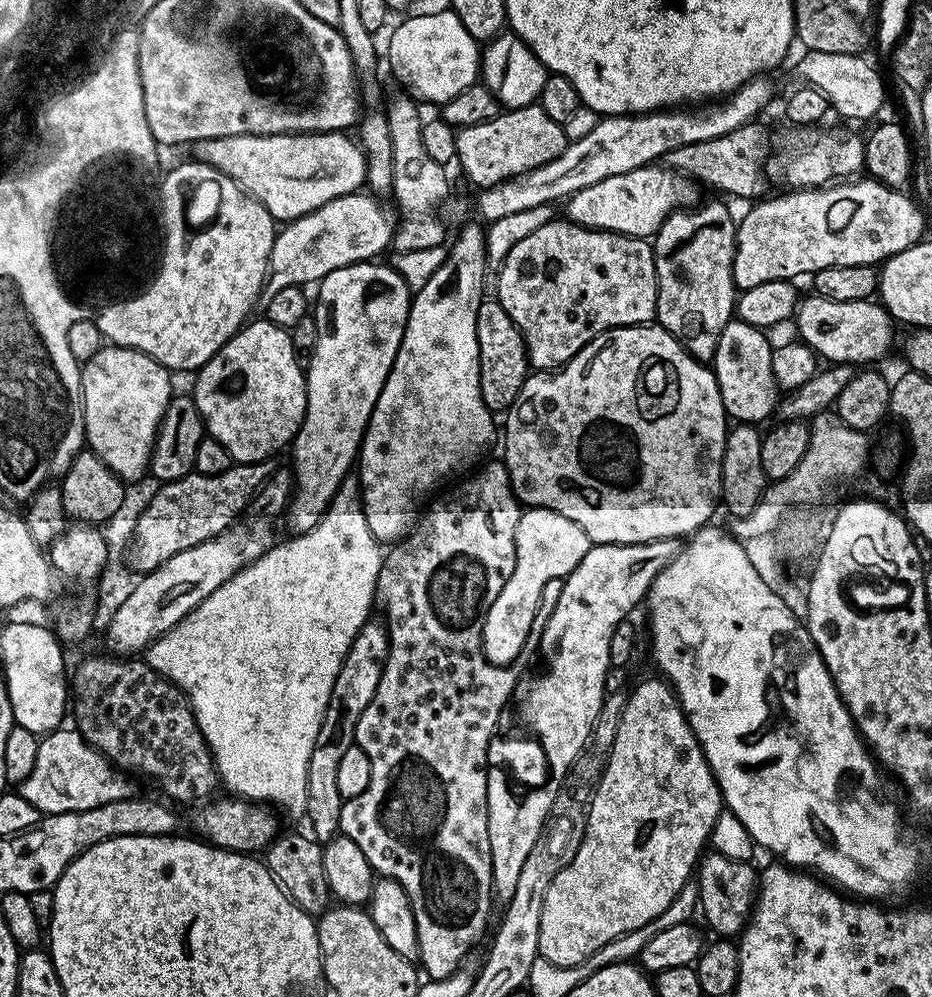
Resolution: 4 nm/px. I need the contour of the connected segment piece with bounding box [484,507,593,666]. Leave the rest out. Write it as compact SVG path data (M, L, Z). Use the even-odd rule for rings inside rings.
M525 507L521 511L518 530L514 534L516 565L484 619L484 656L491 664L512 666L517 663L515 660L527 646L532 627L533 632L537 627L536 615L540 612L544 587L551 580L560 582L569 576L574 566L586 558L592 545L586 530L582 530L578 522L570 522L570 518L562 518L562 514L554 510Z

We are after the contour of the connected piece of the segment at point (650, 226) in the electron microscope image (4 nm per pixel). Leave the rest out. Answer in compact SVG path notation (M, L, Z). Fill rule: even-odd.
M659 163L647 164L638 170L630 170L630 174L614 174L614 178L602 178L602 182L578 190L566 201L566 216L574 224L597 228L599 232L652 238L670 213L701 203L700 192L701 185L689 176L673 172Z

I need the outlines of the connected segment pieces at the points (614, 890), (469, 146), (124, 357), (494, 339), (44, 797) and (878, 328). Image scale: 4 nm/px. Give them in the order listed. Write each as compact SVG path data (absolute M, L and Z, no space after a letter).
M644 680L640 684L644 691L644 708L648 711L640 728L634 730L629 717L620 720L608 765L604 767L600 784L588 806L588 825L582 846L578 846L574 862L563 868L558 878L550 882L550 890L546 890L542 926L538 926L538 946L540 955L558 966L574 966L590 958L594 950L606 946L610 938L638 930L658 918L658 914L662 914L693 879L714 822L722 810L720 785L692 728L684 722L674 725L656 712L660 703L677 703L671 684L660 680Z
M539 103L501 111L493 120L466 126L456 134L458 164L464 167L470 179L486 180L484 182L499 182L526 175L558 158L565 147L564 125L549 118Z
M105 346L98 354L94 354L94 358L83 361L80 395L84 402L84 434L87 447L125 482L140 480L149 471L156 431L159 430L168 403L173 398L169 373L169 369L164 368L157 360L133 348Z
M486 298L478 306L476 333L478 334L482 402L486 402L486 406L493 414L507 413L508 409L516 403L518 394L530 375L528 351L524 345L524 339L518 326L510 318L510 314L502 310L499 300L495 298Z
M61 726L41 739L34 770L30 770L30 778L26 778L18 785L18 791L22 798L26 798L26 802L30 802L30 806L34 806L44 816L53 816L78 810L94 810L94 806L106 806L106 802L129 800L134 795L134 788L127 779L131 780L98 749L86 743L75 727Z
M815 294L805 295L801 299L794 317L794 325L800 333L799 339L812 347L813 352L821 361L833 364L850 364L853 366L868 366L871 360L880 360L888 352L892 344L892 315L885 310L884 305L869 298L858 302L830 302Z

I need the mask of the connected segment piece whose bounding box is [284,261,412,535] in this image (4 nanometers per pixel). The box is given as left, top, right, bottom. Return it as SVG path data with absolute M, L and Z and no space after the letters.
M360 261L356 264L351 264L346 267L339 267L338 270L332 270L330 274L323 277L316 290L318 290L318 298L315 297L315 306L312 310L312 315L315 318L315 325L318 328L318 342L315 344L309 359L310 364L306 366L305 380L307 382L307 413L300 425L299 431L292 443L292 451L294 450L294 466L292 465L292 473L294 477L294 486L292 499L285 511L286 522L293 535L300 535L306 530L312 530L324 516L328 505L331 504L333 497L336 496L337 490L340 488L341 482L345 476L351 471L351 464L355 463L359 455L360 441L364 436L364 430L368 425L368 420L372 416L372 410L377 404L380 397L382 386L385 385L385 380L389 376L392 369L394 358L397 357L397 352L401 346L401 340L405 334L406 322L409 318L409 306L411 304L412 293L405 282L403 276L398 271L393 269L389 264L375 261Z

